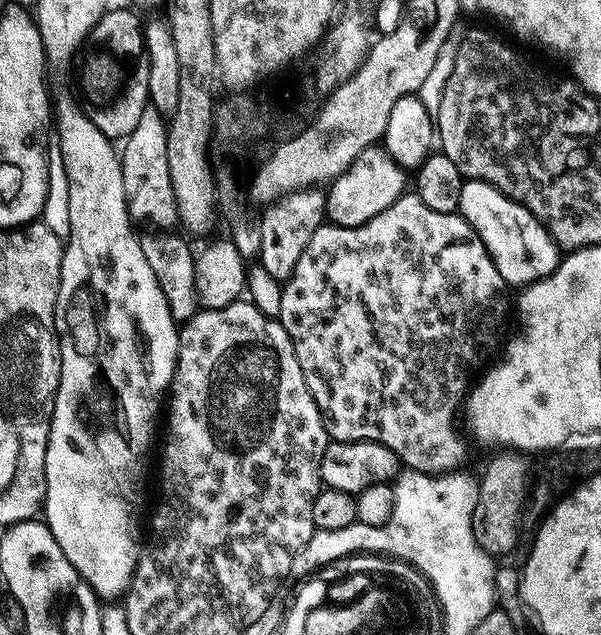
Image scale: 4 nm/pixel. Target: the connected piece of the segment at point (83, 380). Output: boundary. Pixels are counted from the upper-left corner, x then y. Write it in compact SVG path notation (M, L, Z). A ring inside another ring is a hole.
M55 96L53 100L54 131L59 137L57 143L61 150L61 158L65 166L65 182L69 182L69 236L63 246L63 261L61 262L61 278L57 290L57 306L55 307L55 335L59 338L59 361L61 361L61 378L55 395L55 405L51 415L51 429L45 450L45 482L47 483L47 498L45 501L45 523L47 529L57 538L57 546L69 558L69 562L79 572L79 576L100 598L106 596L122 597L131 586L135 567L139 564L141 551L141 536L139 540L139 519L143 516L143 464L147 451L151 448L151 439L155 436L155 419L160 419L159 399L164 399L165 393L171 387L171 379L175 377L175 367L179 361L179 328L170 314L169 302L162 293L161 286L149 262L146 260L148 249L139 245L135 237L133 221L127 211L125 185L122 182L122 162L113 140L93 122L87 120L84 109L77 103L76 97ZM74 124L82 124L79 133L75 133Z

